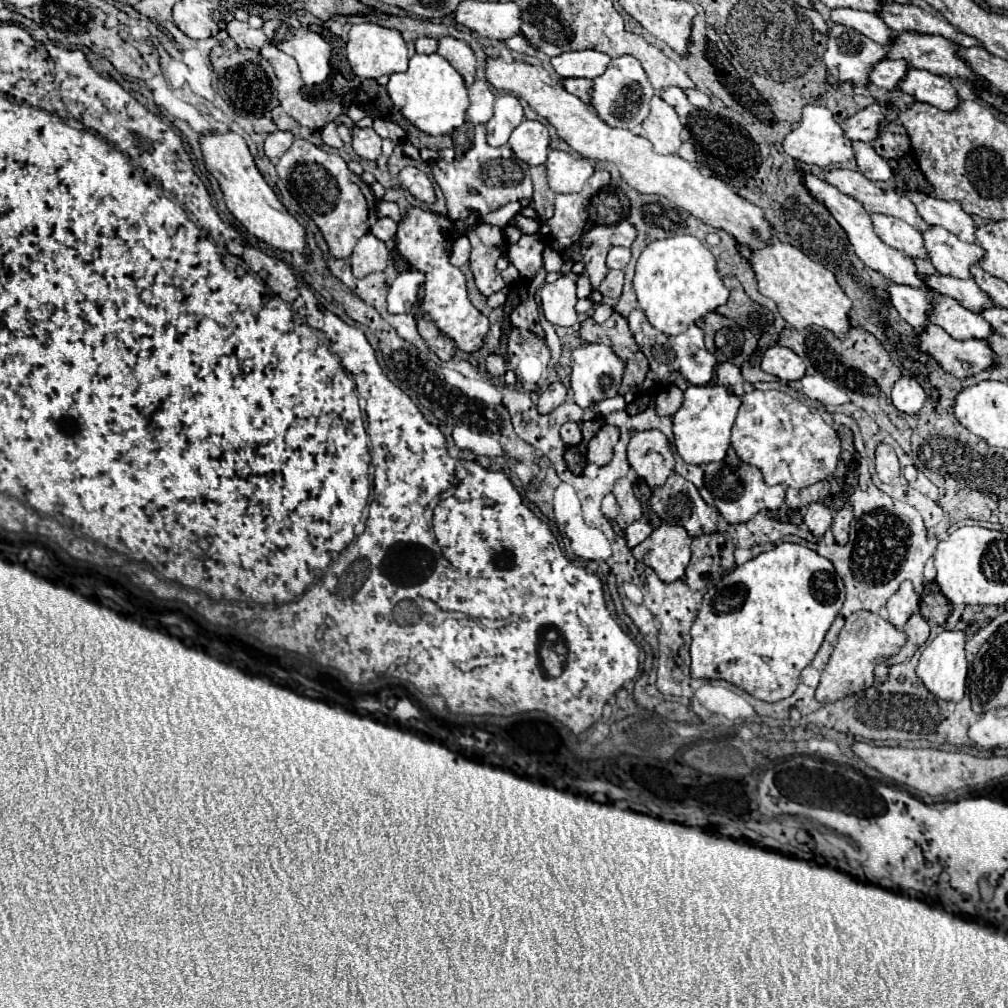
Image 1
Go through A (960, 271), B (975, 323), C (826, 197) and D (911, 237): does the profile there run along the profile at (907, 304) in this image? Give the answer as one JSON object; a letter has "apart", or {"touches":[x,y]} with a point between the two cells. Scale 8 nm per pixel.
{"A":"apart","B":{"touches":[929,310]},"C":{"touches":[908,284]},"D":"apart"}

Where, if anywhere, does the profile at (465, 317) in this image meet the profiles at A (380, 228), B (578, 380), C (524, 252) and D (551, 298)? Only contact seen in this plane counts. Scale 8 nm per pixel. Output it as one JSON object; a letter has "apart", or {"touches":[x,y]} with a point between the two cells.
{"A":{"touches":[395,233]},"B":"apart","C":"apart","D":"apart"}

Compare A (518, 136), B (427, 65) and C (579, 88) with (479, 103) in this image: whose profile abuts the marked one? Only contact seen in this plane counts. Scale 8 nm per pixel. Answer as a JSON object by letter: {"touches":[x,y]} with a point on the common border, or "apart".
{"A":"apart","B":{"touches":[469,103]},"C":"apart"}

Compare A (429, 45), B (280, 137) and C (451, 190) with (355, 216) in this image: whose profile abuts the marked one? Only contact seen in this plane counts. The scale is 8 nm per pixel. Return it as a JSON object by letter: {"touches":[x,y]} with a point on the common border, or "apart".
{"A":"apart","B":{"touches":[286,150]},"C":"apart"}

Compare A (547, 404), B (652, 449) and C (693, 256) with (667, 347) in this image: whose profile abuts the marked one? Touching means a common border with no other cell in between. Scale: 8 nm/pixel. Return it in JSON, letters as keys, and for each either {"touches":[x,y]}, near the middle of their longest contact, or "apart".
{"A":"apart","B":"apart","C":{"touches":[659,330]}}

